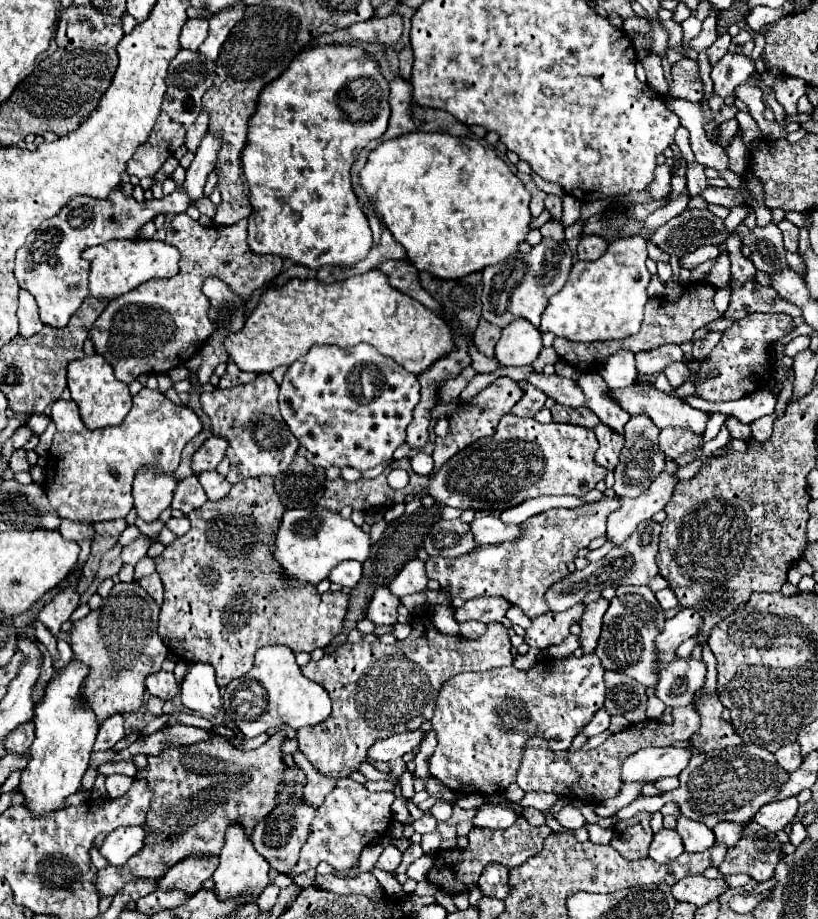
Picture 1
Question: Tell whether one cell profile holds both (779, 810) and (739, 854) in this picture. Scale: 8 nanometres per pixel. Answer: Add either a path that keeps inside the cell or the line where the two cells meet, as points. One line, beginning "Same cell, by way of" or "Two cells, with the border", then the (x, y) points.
Two cells, with the border (752, 822), (761, 825), (763, 827), (764, 832), (775, 834)

